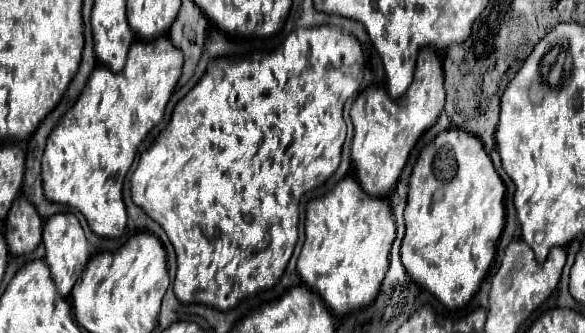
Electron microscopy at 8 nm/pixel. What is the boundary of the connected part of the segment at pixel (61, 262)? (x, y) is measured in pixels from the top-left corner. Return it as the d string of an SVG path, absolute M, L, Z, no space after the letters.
M65 212L65 214L57 214L57 216L51 216L47 222L45 222L45 228L43 228L43 244L45 244L45 262L49 264L51 268L51 276L61 292L61 296L69 296L73 284L77 282L77 278L81 276L87 260L89 260L89 246L87 246L87 240L85 240L85 234L83 234L83 228L77 220L75 214L71 212Z

